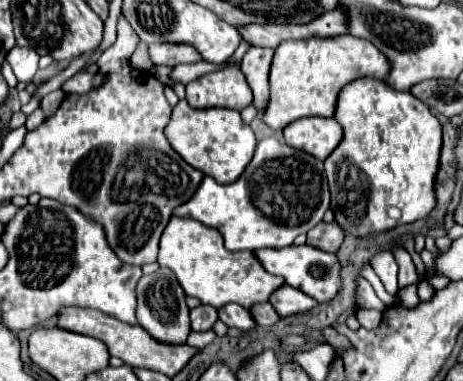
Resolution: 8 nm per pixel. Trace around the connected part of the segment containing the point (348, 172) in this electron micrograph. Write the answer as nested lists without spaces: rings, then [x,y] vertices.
[[[363,77],[355,79],[355,83],[347,83],[347,87],[339,91],[333,117],[343,127],[343,139],[325,159],[325,173],[331,189],[331,209],[343,231],[363,237],[425,219],[437,203],[433,183],[441,151],[441,125],[429,107],[409,91],[395,91],[379,79]]]

